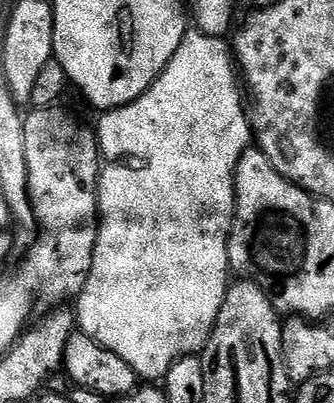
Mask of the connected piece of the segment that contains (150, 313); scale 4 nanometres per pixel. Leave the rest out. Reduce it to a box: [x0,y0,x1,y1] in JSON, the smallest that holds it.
[76,28,252,384]

